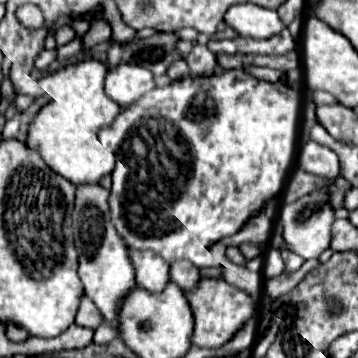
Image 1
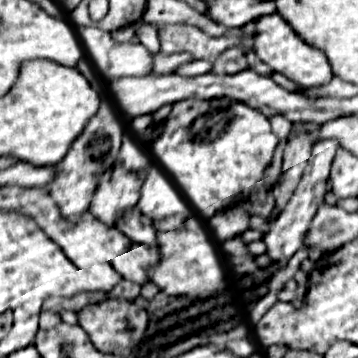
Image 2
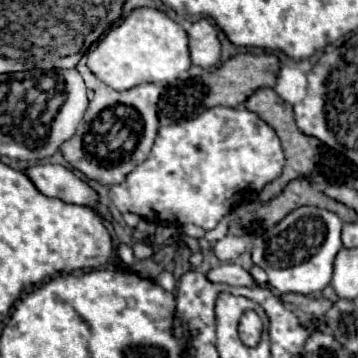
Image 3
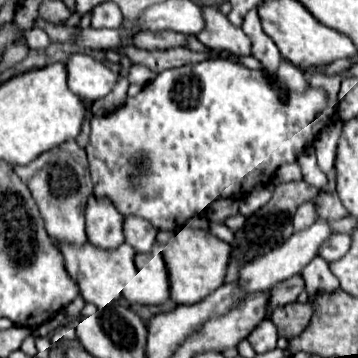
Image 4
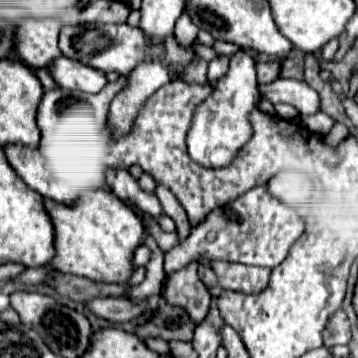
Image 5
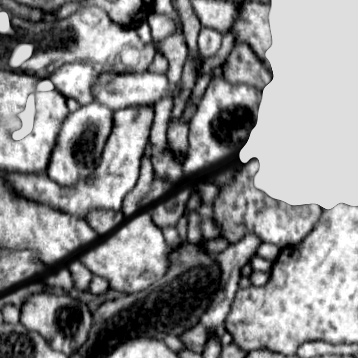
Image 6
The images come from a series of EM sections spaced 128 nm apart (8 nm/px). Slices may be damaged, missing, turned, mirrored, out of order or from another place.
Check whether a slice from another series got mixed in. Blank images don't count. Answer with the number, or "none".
3

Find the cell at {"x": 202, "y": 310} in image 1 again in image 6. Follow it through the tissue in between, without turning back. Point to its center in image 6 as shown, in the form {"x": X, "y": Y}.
{"x": 129, "y": 252}

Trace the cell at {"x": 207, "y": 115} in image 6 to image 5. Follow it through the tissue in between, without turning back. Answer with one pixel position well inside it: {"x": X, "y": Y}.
{"x": 222, "y": 125}

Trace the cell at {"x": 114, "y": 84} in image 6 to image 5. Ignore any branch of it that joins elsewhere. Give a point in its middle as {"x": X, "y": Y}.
{"x": 72, "y": 75}

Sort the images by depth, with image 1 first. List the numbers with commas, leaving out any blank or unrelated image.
1, 4, 2, 6, 5

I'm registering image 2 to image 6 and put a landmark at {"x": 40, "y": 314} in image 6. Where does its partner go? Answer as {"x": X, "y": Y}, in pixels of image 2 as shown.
{"x": 89, "y": 308}

